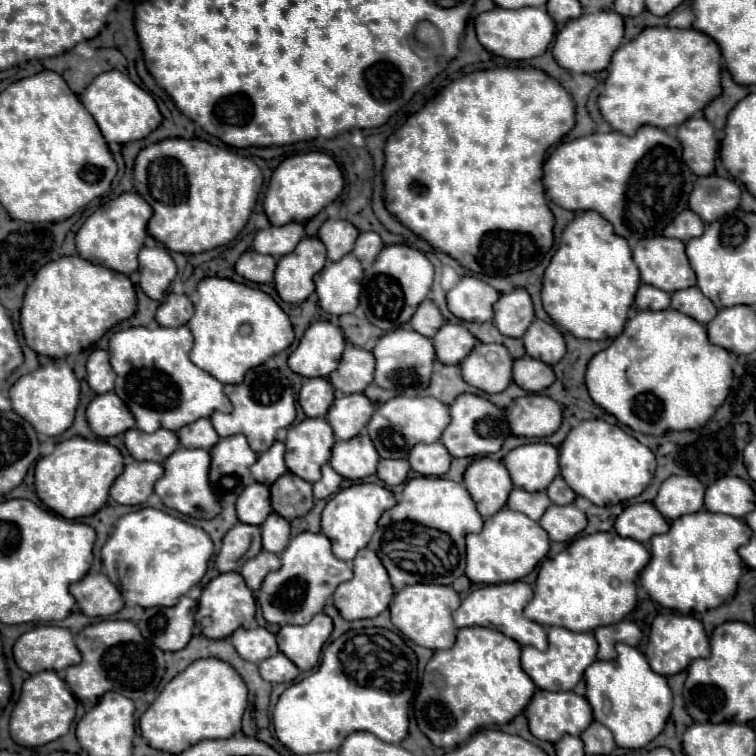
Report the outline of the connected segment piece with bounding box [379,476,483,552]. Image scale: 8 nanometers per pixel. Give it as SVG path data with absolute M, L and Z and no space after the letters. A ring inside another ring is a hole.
M427 476L411 478L405 484L403 500L381 516L379 526L387 528L391 522L403 522L403 520L411 520L411 522L417 522L417 524L423 524L429 528L437 528L437 530L449 534L461 552L463 552L465 536L471 532L475 532L475 534L481 532L481 526L483 526L483 518L481 518L481 514L477 514L477 508L473 506L473 500L469 498L469 492L465 490L463 484L451 482L447 478L427 478Z

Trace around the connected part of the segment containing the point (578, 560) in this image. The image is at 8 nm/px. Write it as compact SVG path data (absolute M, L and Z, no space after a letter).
M609 532L581 536L555 558L543 560L535 582L535 596L525 606L525 616L541 626L563 626L573 632L591 632L599 626L617 624L635 608L635 582L649 558L649 550L631 538L611 538Z

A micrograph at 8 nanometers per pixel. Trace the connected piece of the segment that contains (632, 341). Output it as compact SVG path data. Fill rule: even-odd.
M673 308L661 312L635 312L635 316L627 320L621 336L617 336L611 346L597 352L589 360L585 372L585 384L593 402L605 412L613 414L621 424L647 436L661 436L669 430L697 430L697 426L705 426L709 418L713 418L717 408L725 402L731 382L733 364L729 352L709 342L703 324Z

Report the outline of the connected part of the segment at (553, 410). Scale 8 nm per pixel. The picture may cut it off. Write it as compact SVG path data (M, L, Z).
M527 394L513 400L513 404L505 410L505 416L515 436L545 438L559 428L561 406L549 396Z

